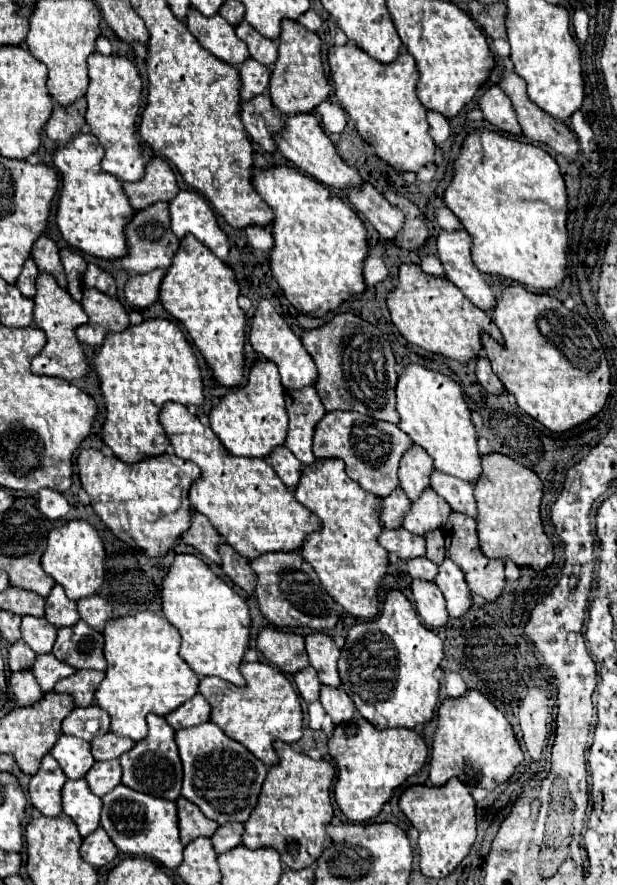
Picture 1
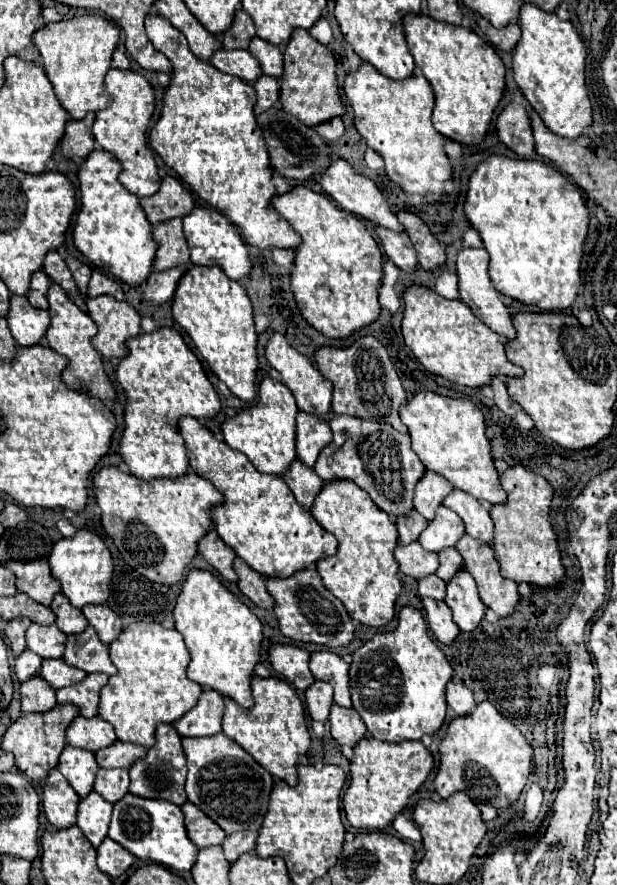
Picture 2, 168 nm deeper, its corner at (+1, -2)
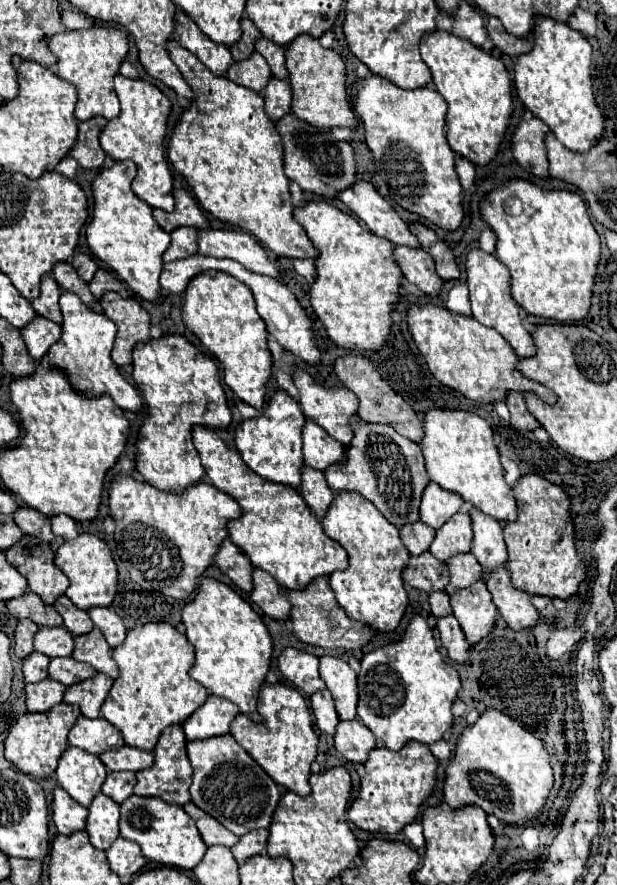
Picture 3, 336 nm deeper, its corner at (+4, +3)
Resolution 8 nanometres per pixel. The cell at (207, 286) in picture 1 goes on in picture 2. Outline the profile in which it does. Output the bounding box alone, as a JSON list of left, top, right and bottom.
[173,264,257,400]

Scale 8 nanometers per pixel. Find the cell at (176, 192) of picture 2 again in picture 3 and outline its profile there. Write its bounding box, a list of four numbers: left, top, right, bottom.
[154,189,208,233]

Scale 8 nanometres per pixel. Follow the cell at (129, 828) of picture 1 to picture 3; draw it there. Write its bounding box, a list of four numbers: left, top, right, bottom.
[120,795,208,869]

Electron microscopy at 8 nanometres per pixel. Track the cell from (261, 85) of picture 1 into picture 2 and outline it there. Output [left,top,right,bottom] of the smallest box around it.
[253,76,279,114]

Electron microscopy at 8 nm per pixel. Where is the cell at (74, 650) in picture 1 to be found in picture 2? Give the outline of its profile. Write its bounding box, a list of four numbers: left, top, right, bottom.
[63,626,117,676]

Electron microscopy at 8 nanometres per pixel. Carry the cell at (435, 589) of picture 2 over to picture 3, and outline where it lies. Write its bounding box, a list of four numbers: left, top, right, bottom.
[428,593,452,617]

